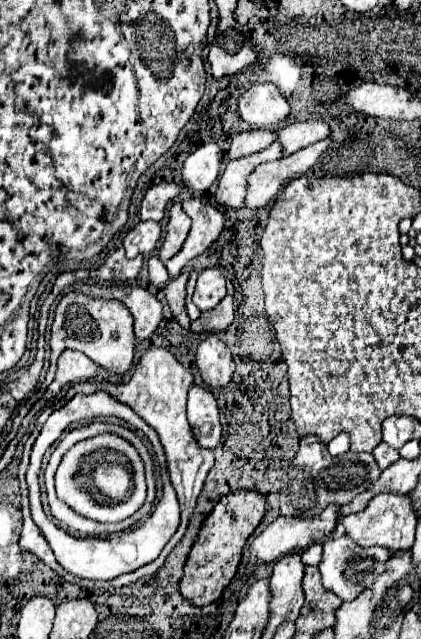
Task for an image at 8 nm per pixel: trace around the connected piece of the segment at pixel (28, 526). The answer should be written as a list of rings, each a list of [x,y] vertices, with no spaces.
[[[30,436],[30,440],[26,442],[26,452],[22,456],[22,462],[20,462],[20,472],[18,472],[18,478],[20,478],[20,490],[22,490],[22,514],[24,514],[24,524],[22,524],[22,532],[20,532],[20,546],[24,550],[30,550],[34,552],[44,564],[48,564],[58,576],[62,576],[64,580],[72,582],[72,584],[78,584],[82,588],[98,588],[102,586],[102,582],[90,582],[90,580],[80,580],[76,576],[72,576],[70,572],[66,572],[54,558],[46,538],[42,536],[42,532],[38,530],[38,526],[34,524],[32,516],[30,516],[30,508],[28,508],[28,490],[26,490],[26,480],[24,480],[24,474],[26,474],[26,468],[28,468],[28,454],[30,454],[30,442],[32,442],[34,436]]]

